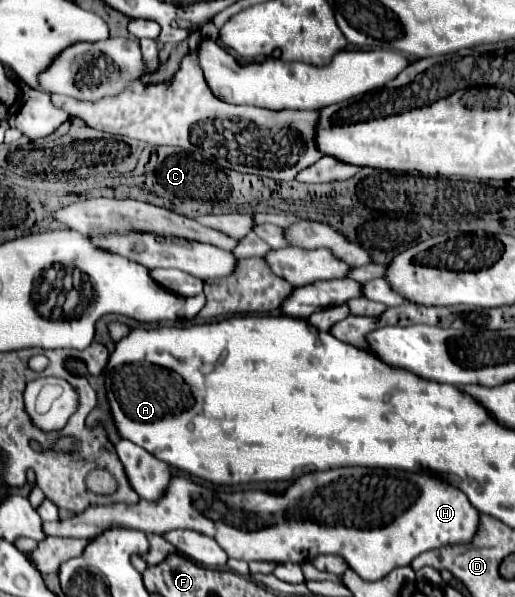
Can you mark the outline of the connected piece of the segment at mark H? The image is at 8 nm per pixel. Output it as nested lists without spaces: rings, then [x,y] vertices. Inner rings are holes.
[[[342,467],[334,471],[314,471],[300,477],[282,495],[272,495],[258,489],[242,491],[216,491],[194,483],[182,475],[170,479],[168,489],[156,501],[140,499],[134,505],[110,503],[94,505],[82,513],[56,523],[44,523],[46,535],[60,537],[84,537],[94,539],[112,527],[140,529],[144,533],[164,535],[172,529],[192,529],[212,537],[228,557],[242,561],[274,561],[274,563],[308,563],[316,555],[342,555],[350,569],[354,569],[364,581],[378,581],[392,569],[410,565],[414,557],[424,551],[446,545],[468,545],[480,529],[480,513],[456,487],[446,487],[440,479],[430,475],[394,471],[394,469],[368,469],[368,467]]]

